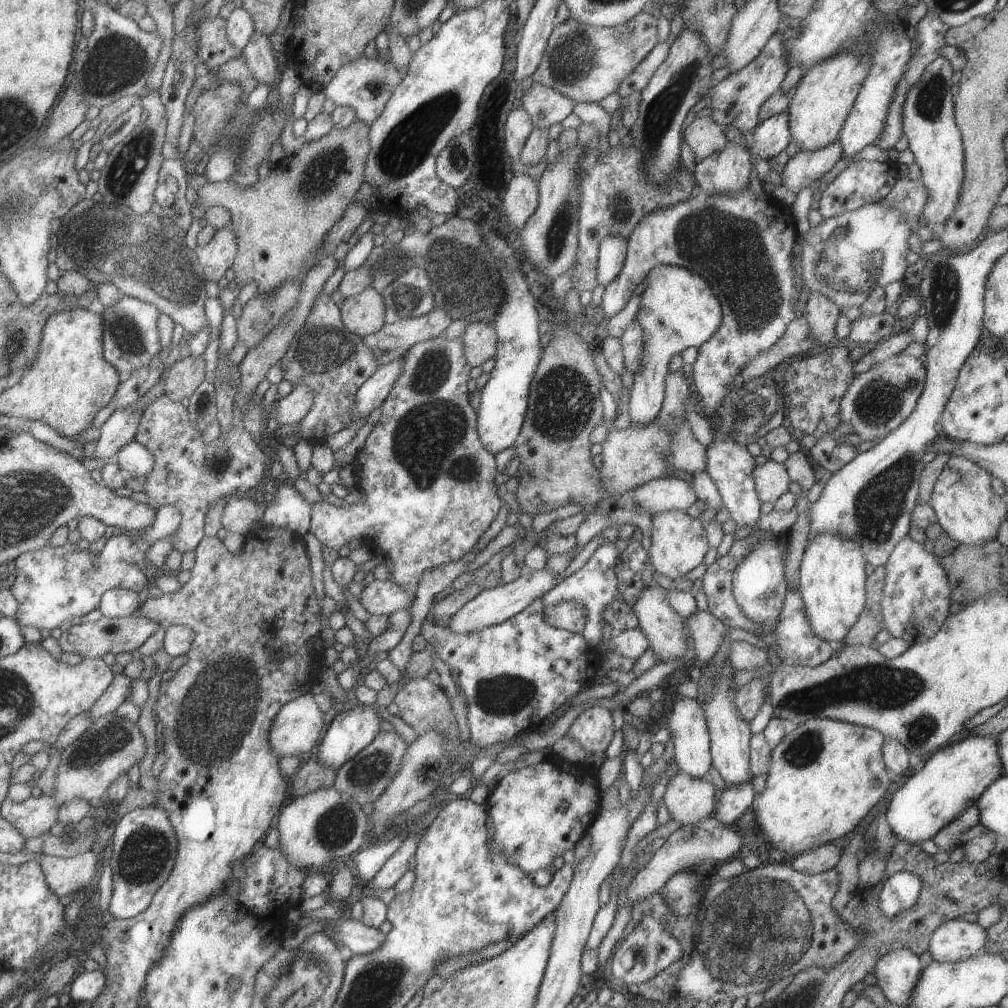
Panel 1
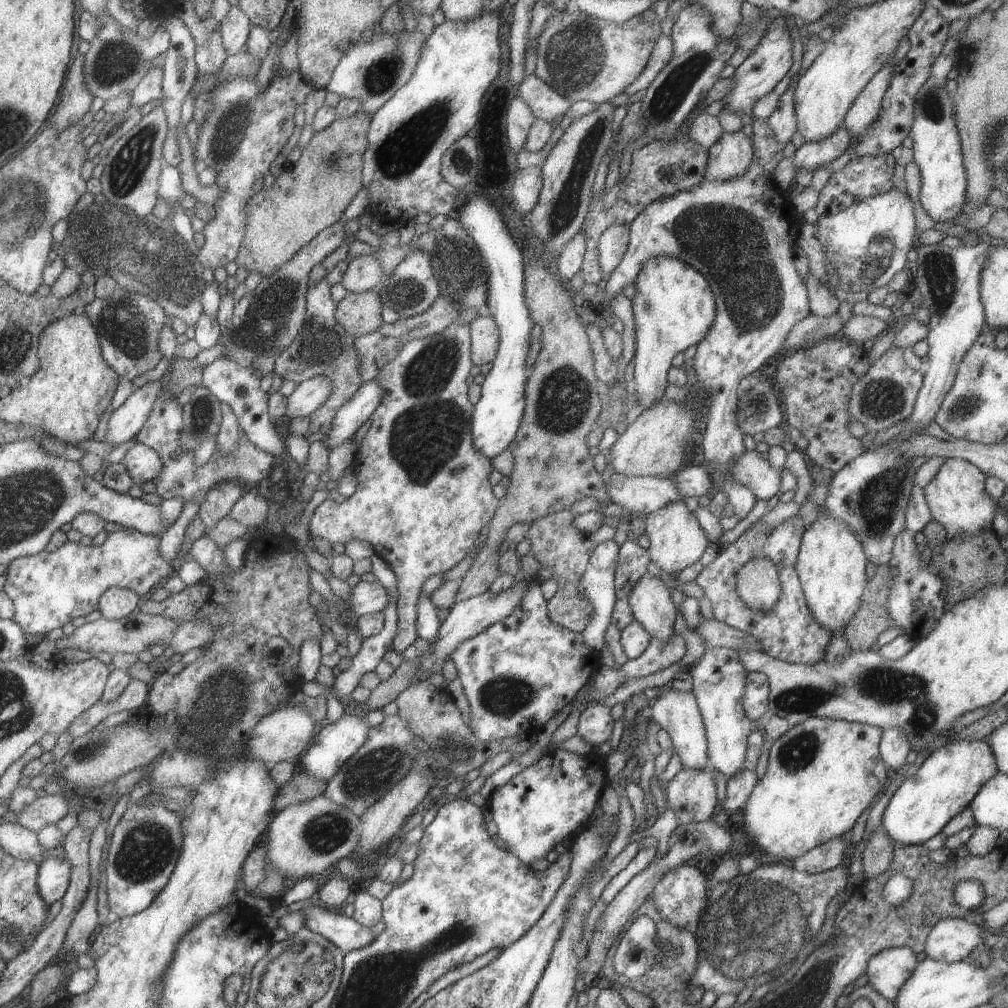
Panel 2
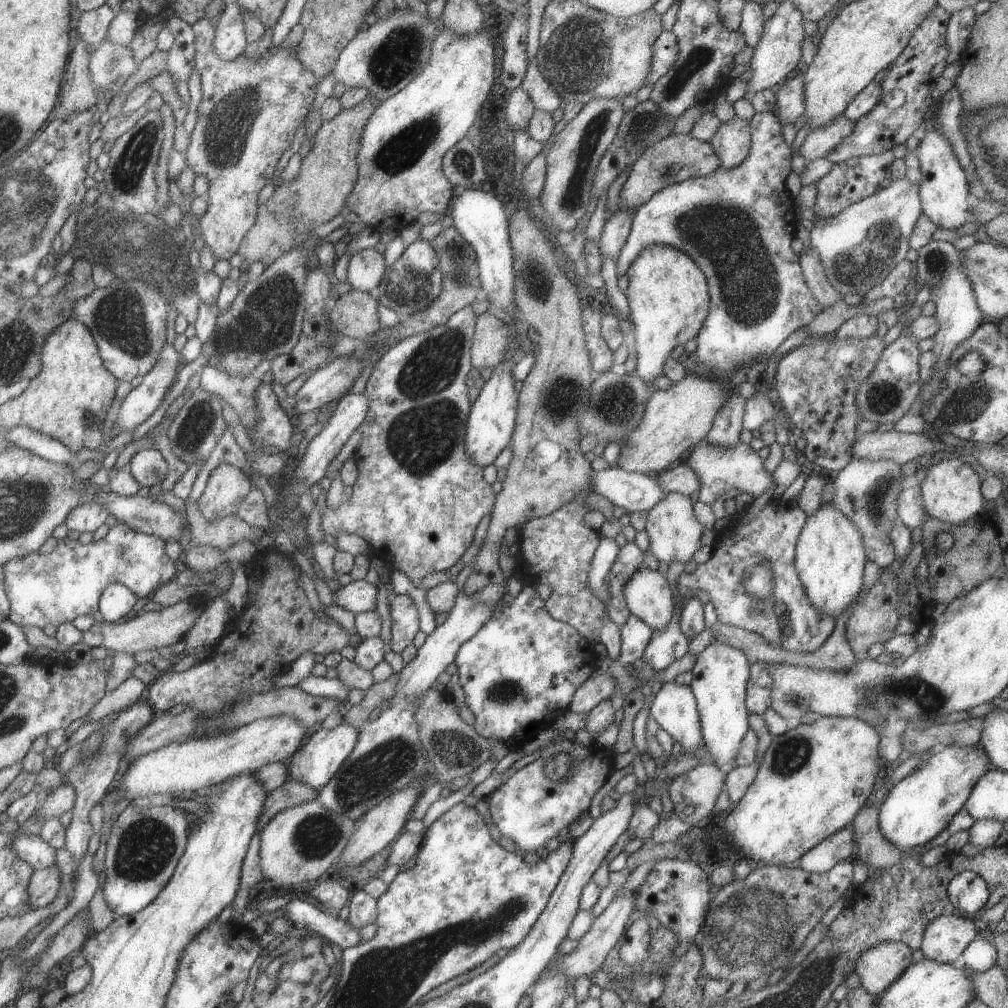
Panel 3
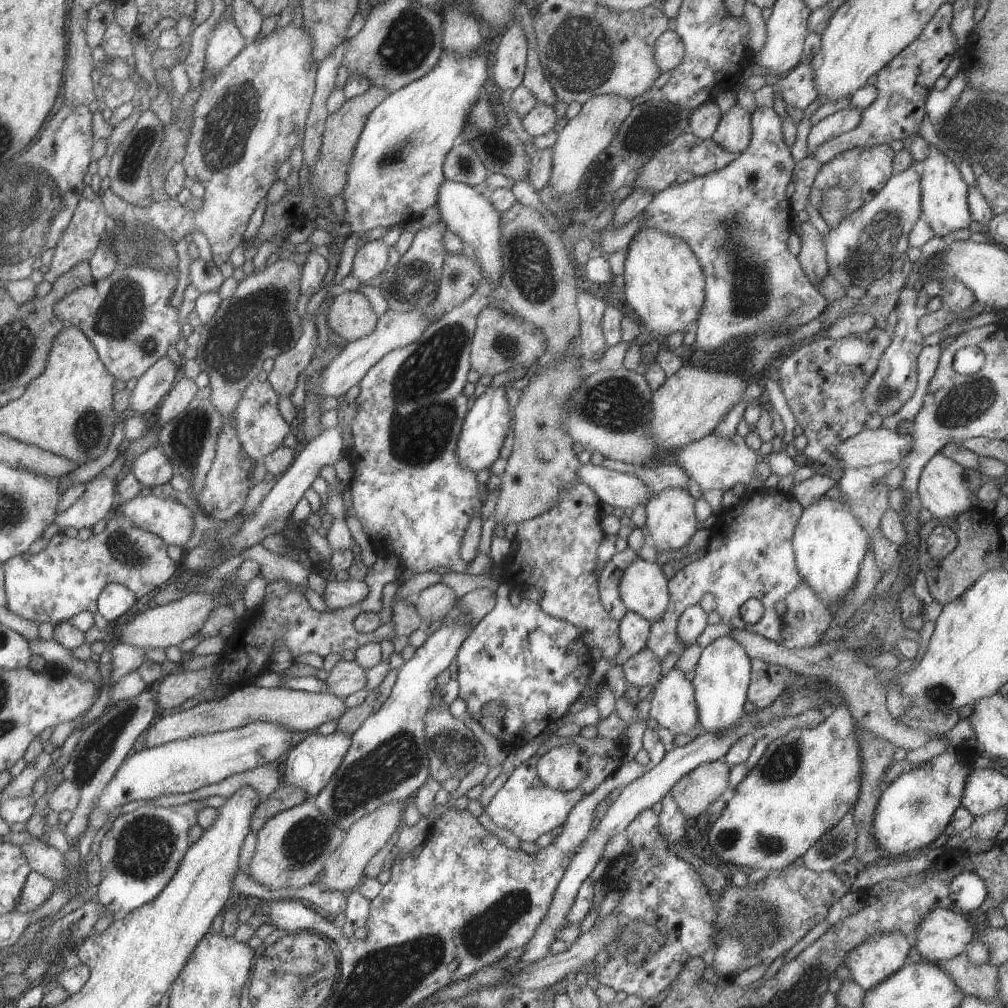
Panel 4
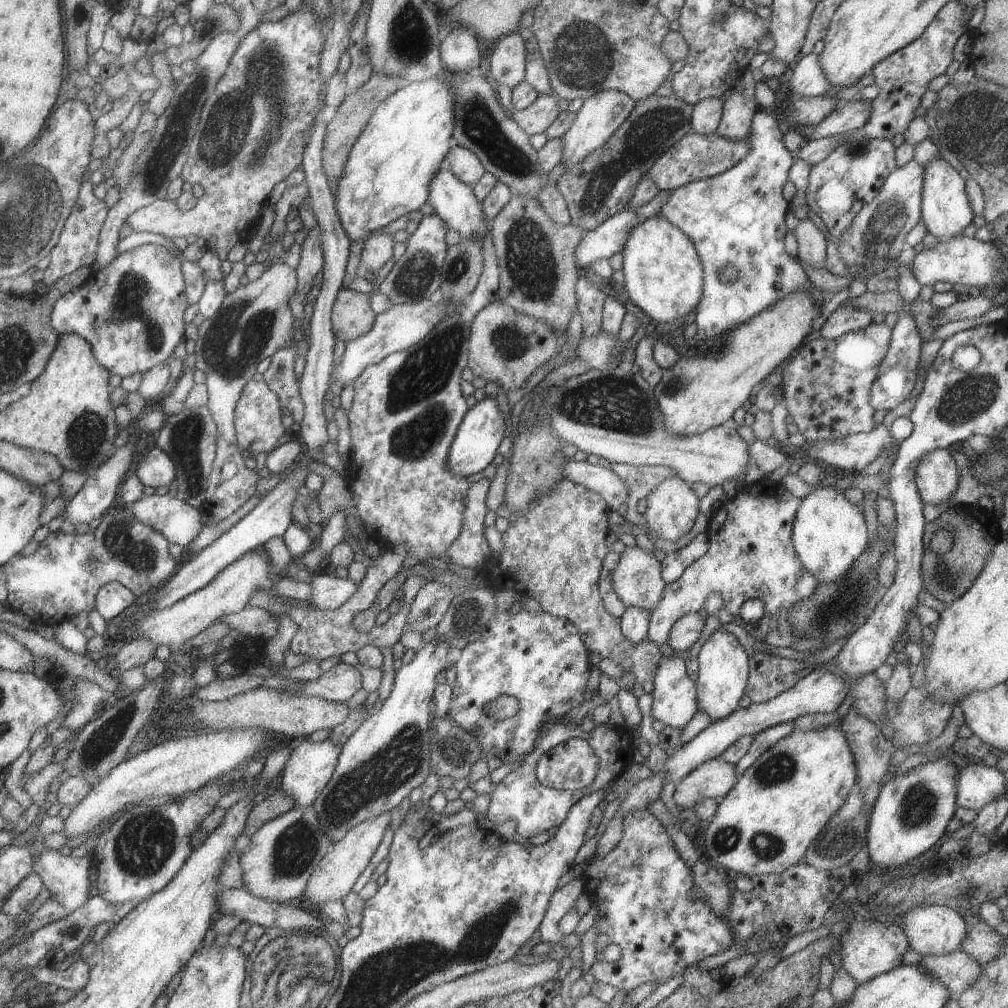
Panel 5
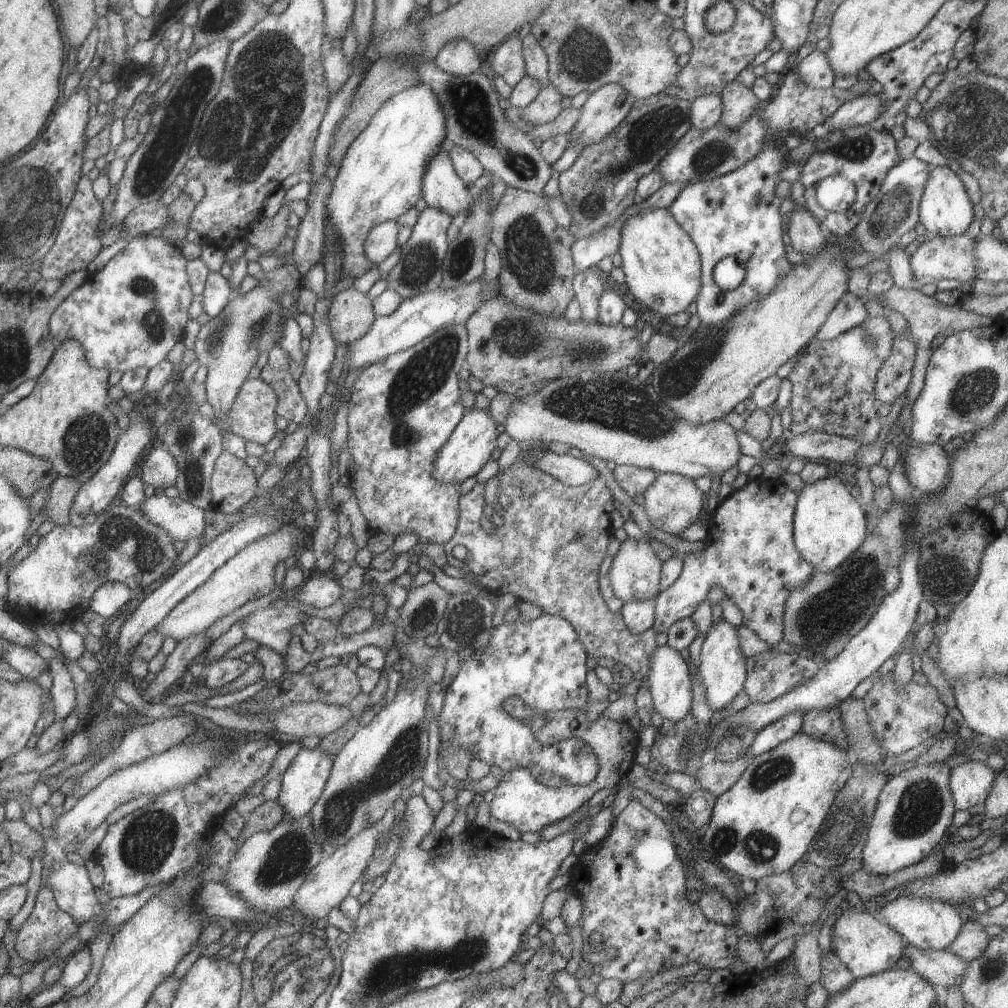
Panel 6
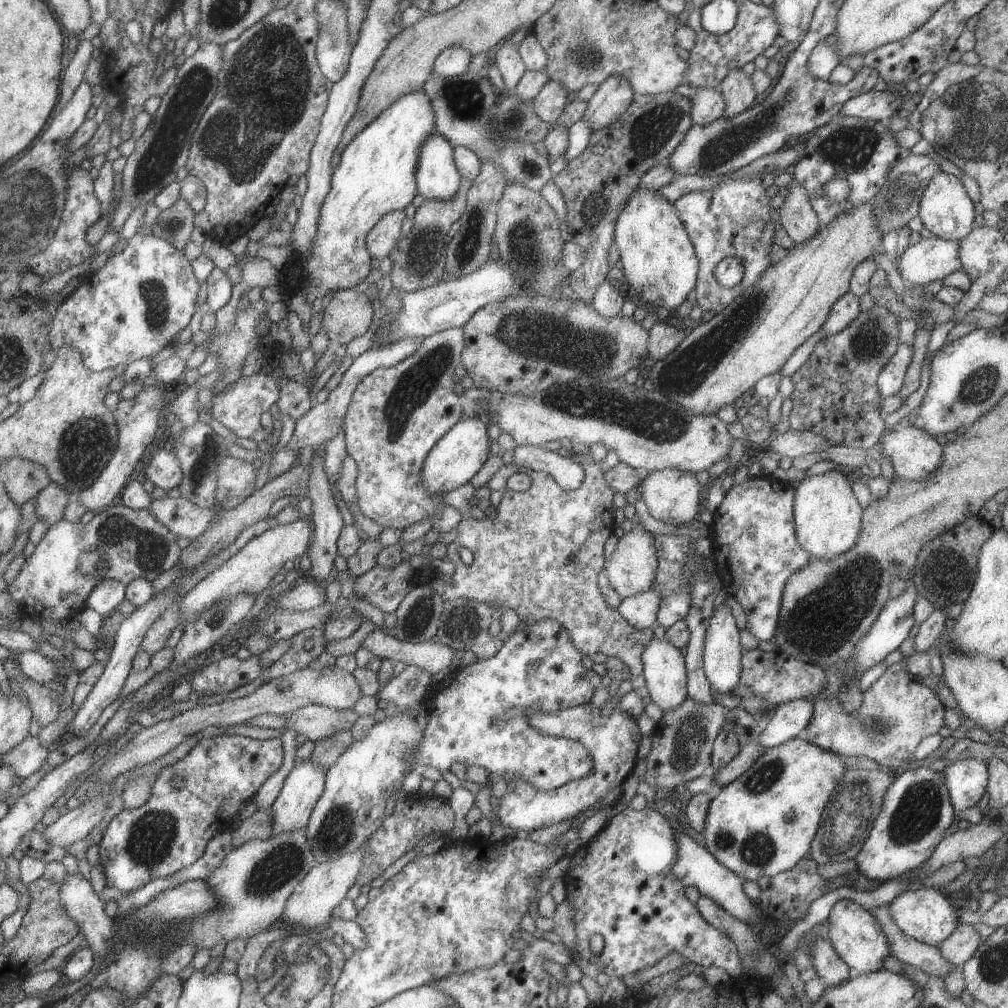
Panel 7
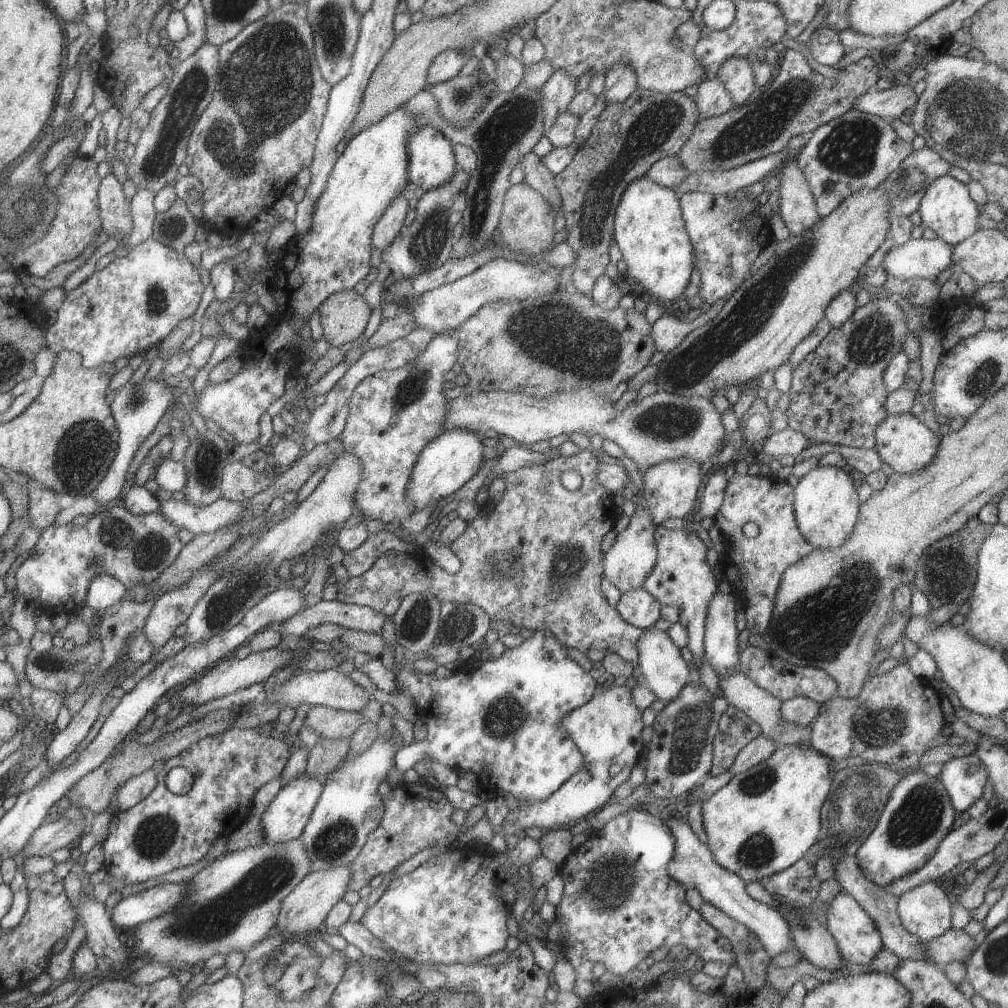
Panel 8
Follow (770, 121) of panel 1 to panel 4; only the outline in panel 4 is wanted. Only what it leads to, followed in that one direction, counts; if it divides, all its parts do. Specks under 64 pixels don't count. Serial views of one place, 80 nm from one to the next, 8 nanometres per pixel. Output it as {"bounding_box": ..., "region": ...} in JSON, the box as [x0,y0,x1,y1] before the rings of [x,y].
{"bounding_box":[774,58,818,112],"region":[[[804,58],[784,77],[775,80],[774,86],[780,91],[783,100],[790,106],[808,112],[817,102],[818,94],[814,85],[811,59]]]}

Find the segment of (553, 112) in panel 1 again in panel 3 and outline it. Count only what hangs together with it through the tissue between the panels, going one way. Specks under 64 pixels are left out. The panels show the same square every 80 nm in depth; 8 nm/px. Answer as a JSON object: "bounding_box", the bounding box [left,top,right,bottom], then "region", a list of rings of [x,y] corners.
{"bounding_box":[520,58,565,113],"region":[[[534,58],[528,61],[520,87],[530,96],[531,102],[537,111],[552,113],[559,106],[563,107],[565,103],[565,100],[562,100],[543,78]]]}

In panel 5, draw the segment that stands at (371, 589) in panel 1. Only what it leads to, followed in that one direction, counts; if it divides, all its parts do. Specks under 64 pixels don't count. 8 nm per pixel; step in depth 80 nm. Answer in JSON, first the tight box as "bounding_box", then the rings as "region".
{"bounding_box":[308,574,358,611],"region":[[[327,574],[314,576],[308,585],[310,604],[322,611],[332,611],[341,606],[358,589],[358,584],[352,580]]]}

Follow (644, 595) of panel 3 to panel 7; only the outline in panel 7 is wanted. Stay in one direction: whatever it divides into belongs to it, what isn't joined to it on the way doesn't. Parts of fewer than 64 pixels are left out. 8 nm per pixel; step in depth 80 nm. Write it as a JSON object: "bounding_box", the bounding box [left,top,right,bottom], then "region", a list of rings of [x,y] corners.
{"bounding_box":[604,520,658,598],"region":[[[632,520],[632,527],[617,539],[616,547],[609,558],[604,560],[604,569],[607,573],[609,584],[625,598],[637,593],[642,593],[650,588],[658,565],[654,537],[638,520]]]}

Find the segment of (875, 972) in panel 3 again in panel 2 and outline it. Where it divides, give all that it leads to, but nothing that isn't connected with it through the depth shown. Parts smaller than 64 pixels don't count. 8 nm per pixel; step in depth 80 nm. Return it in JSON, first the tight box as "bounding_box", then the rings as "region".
{"bounding_box":[865,946,917,1002],"region":[[[907,946],[881,950],[865,964],[867,985],[885,1000],[895,1002],[897,992],[903,988],[903,982],[907,982],[909,974],[917,966],[915,957],[916,954]]]}

